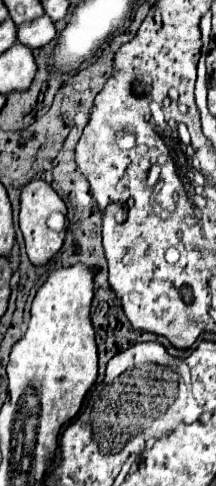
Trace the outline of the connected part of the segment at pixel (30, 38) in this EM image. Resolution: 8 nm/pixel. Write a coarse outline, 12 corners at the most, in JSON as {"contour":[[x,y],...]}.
{"contour":[[48,16],[16,28],[16,42],[28,48],[46,46],[56,28]]}

